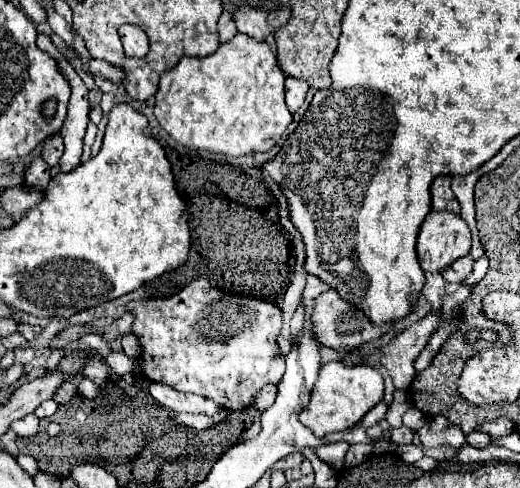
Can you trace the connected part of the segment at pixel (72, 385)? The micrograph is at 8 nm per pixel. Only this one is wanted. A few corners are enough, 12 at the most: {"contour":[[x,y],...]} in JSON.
{"contour":[[65,382],[52,397],[67,404],[77,394],[77,382]]}

